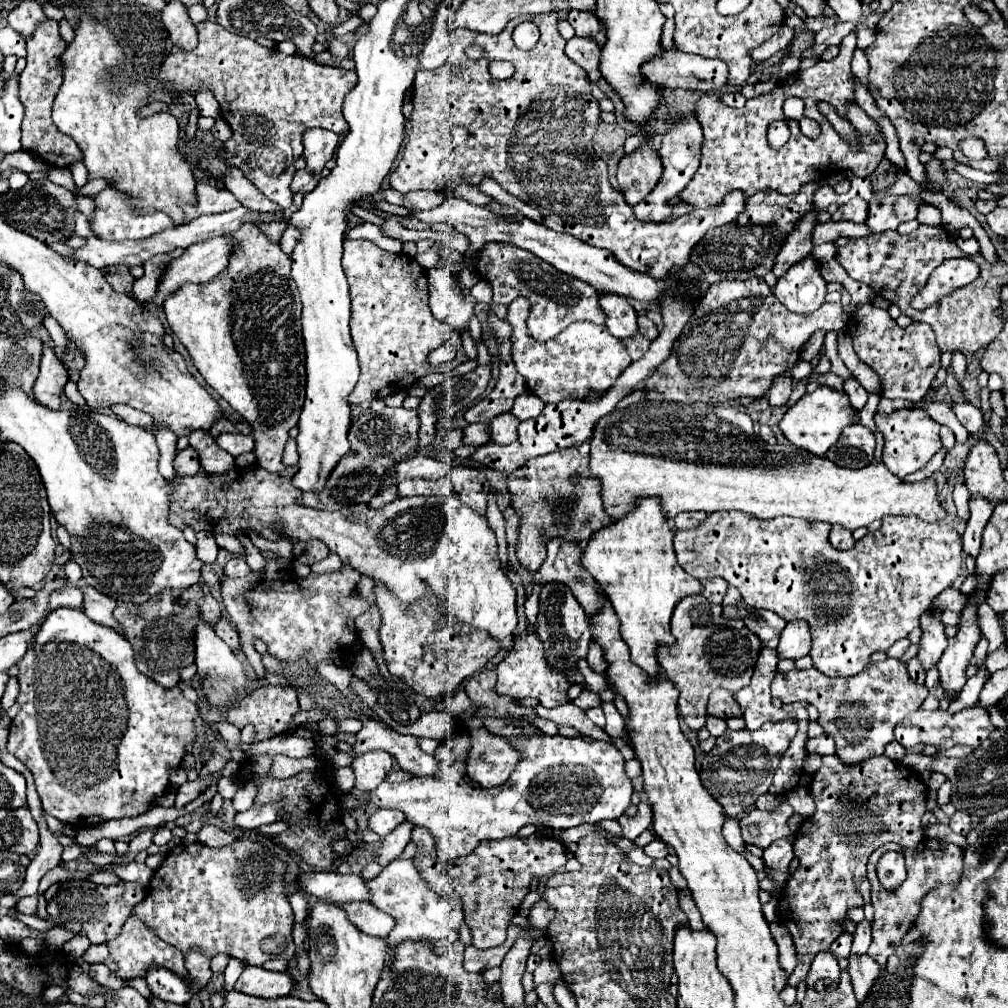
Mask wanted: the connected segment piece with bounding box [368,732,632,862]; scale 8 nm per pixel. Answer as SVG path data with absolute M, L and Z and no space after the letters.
M466 732L446 738L436 748L436 762L438 770L432 776L420 776L412 778L402 784L390 784L384 780L376 790L370 792L368 802L376 804L378 808L396 808L406 814L406 820L414 826L426 828L434 842L436 852L442 862L452 862L462 856L468 856L474 852L474 848L484 840L494 838L506 838L514 836L522 826L546 826L556 830L566 830L578 824L596 824L600 820L618 820L624 810L630 806L632 796L632 782L624 772L624 758L616 750L616 746L608 742L586 742L584 738L564 738L560 734L556 736L512 736L510 744L522 754L522 762L514 768L514 774L510 774L510 780L502 786L494 788L474 788L466 782L466 770L464 762L470 750L470 736Z

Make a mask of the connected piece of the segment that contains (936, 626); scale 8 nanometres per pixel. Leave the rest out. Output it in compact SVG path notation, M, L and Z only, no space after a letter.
M934 608L926 610L920 618L920 628L922 628L922 638L920 638L920 648L918 648L918 660L922 664L922 670L928 672L932 666L938 664L938 658L948 646L948 638L944 634L944 624L934 614Z

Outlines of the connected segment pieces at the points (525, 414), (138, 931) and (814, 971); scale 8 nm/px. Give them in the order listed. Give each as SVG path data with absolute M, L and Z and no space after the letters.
M524 392L524 394L520 394L520 398L516 398L512 414L518 420L528 420L528 418L538 416L542 412L542 408L544 408L544 402L538 396L534 396L532 392Z
M130 916L130 918L126 920L126 924L124 924L120 936L114 938L114 940L110 940L110 942L108 942L108 948L110 948L110 956L112 956L112 958L116 960L116 964L118 964L118 970L114 972L114 976L120 976L120 978L124 978L124 980L144 978L144 976L146 976L146 968L148 968L150 964L164 966L164 968L172 970L174 974L178 974L178 976L184 978L184 980L186 980L186 976L188 976L188 974L186 974L184 954L182 954L178 948L174 948L174 946L166 944L164 940L160 940L160 938L158 938L150 928L146 928L136 916Z
M824 950L822 954L818 954L818 958L814 958L812 968L806 976L806 982L808 982L808 986L814 986L818 980L838 984L838 978L840 978L838 960L834 958L834 954L830 954L830 950Z

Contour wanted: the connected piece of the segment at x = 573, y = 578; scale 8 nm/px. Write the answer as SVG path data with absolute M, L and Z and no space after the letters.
M550 540L548 558L540 566L540 570L534 572L532 580L534 584L560 580L572 586L576 600L582 604L586 612L588 624L592 624L592 616L602 610L606 600L602 596L602 590L590 578L590 574L582 568L580 556L582 556L582 550L578 544L572 544L568 540Z

